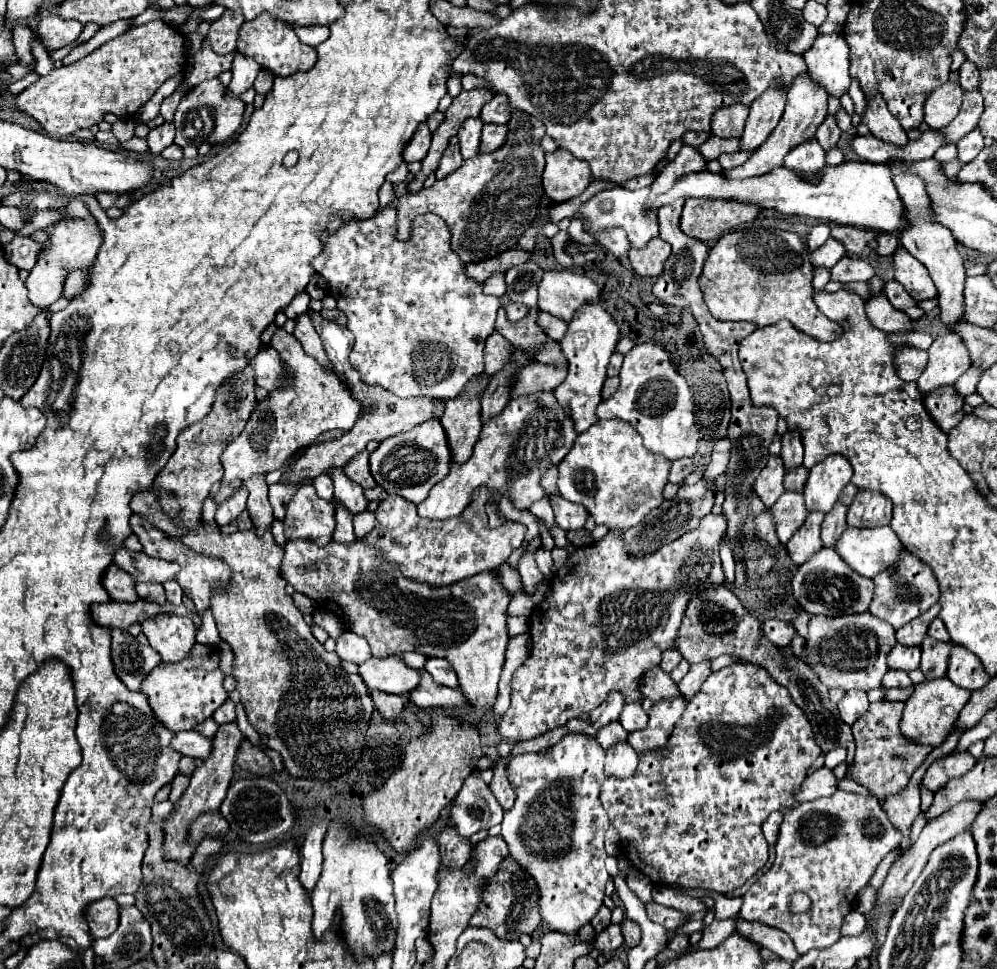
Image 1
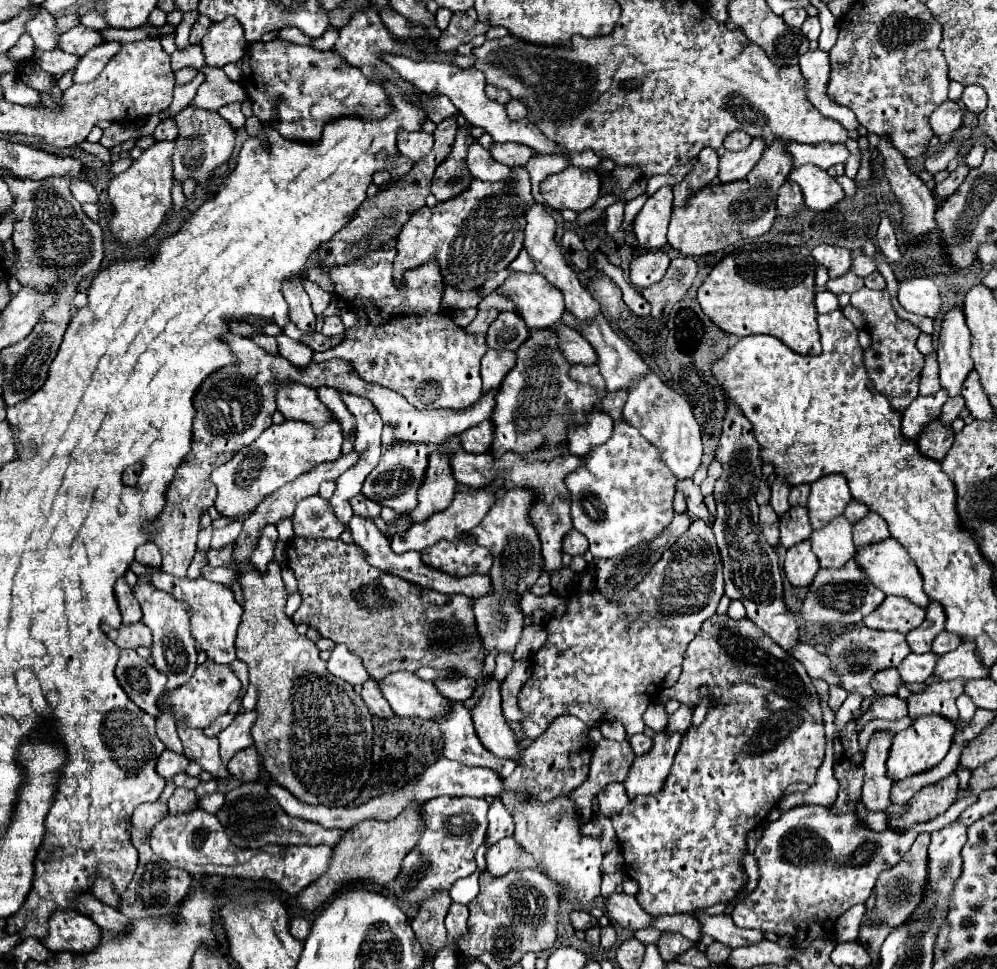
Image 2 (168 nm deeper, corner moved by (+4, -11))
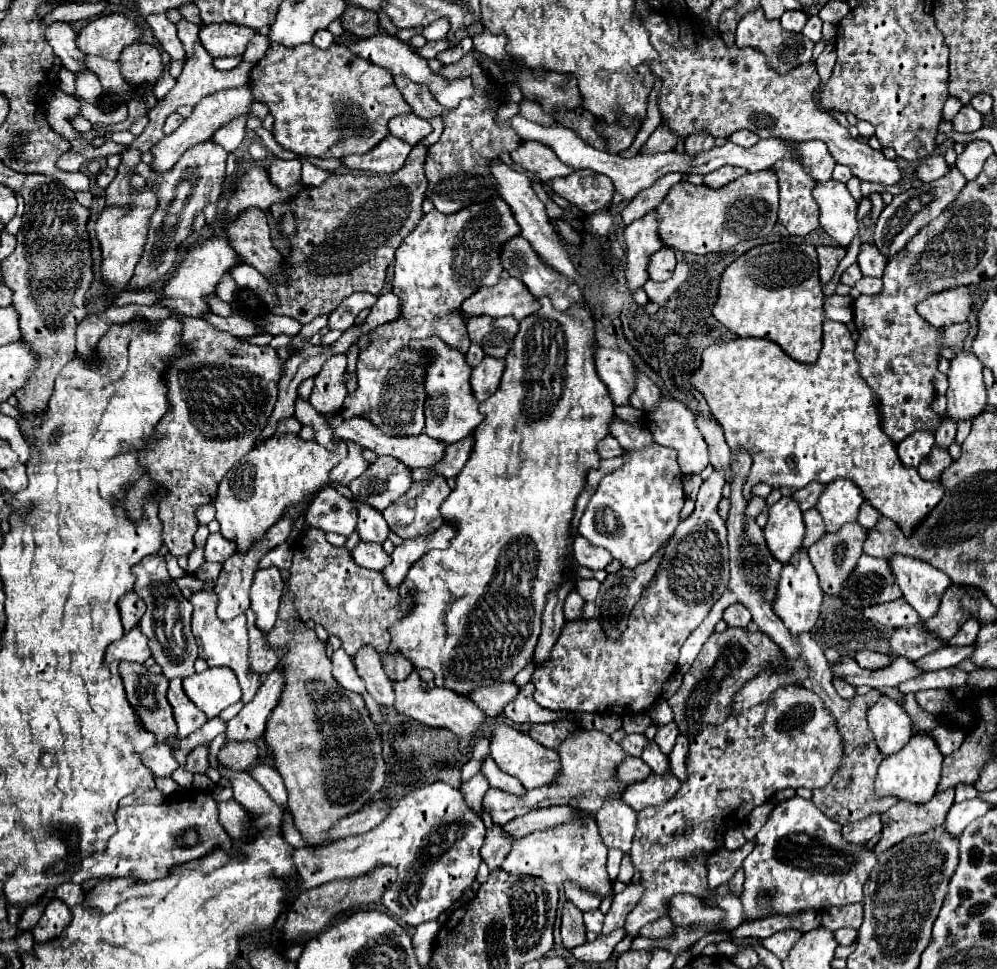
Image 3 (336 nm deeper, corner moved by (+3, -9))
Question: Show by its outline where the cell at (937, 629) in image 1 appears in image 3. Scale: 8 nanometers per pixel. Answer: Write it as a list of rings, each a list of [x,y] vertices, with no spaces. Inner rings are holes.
[[[970,618],[970,620],[966,620],[966,622],[960,626],[958,634],[956,634],[954,638],[950,638],[950,640],[948,640],[948,644],[950,644],[950,646],[970,646],[970,644],[974,642],[974,638],[976,638],[976,634],[978,634],[978,630],[980,630],[978,620]]]

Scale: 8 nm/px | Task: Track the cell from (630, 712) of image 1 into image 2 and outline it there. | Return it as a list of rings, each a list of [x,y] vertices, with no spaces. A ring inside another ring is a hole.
[[[635,734],[635,736],[629,738],[629,744],[633,746],[633,752],[635,752],[637,756],[643,756],[643,754],[649,752],[649,748],[653,746],[653,740],[651,740],[649,736],[645,736],[645,734]]]

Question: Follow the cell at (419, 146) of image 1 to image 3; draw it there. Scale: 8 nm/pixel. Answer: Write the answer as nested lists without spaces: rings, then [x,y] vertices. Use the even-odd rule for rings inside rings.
[[[404,114],[392,118],[388,122],[388,130],[392,136],[408,142],[410,146],[416,146],[432,132],[432,126],[428,124],[428,120],[422,120],[416,114]]]

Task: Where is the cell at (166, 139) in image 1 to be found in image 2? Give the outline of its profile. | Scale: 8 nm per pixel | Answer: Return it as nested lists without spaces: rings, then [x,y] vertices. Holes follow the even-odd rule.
[[[165,118],[165,120],[161,120],[159,124],[157,124],[157,128],[155,128],[155,132],[153,132],[153,138],[157,140],[157,142],[161,142],[161,140],[175,140],[177,138],[177,124],[175,124],[175,120],[173,118]]]

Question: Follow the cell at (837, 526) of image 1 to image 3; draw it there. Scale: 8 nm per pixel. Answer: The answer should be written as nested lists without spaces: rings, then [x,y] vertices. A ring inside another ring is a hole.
[[[852,522],[838,530],[838,534],[824,534],[814,546],[806,550],[820,578],[820,588],[826,594],[840,594],[842,584],[862,554],[864,540],[866,528],[862,528],[858,522]]]

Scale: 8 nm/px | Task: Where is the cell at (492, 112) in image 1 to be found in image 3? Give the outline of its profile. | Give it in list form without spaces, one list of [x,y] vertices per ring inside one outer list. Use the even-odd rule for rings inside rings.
[[[522,100],[522,102],[520,102],[520,116],[528,118],[528,120],[532,120],[532,122],[536,122],[536,124],[542,124],[542,126],[552,126],[552,124],[556,124],[554,118],[548,116],[548,114],[544,114],[542,108],[540,108],[536,102],[532,102],[532,100]]]

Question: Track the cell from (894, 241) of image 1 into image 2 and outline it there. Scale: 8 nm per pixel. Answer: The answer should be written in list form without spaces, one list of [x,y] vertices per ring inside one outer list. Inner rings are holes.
[[[855,256],[853,266],[851,266],[851,272],[857,272],[857,276],[865,278],[865,276],[869,276],[875,268],[877,268],[877,266],[875,266],[875,262],[873,262],[869,256]]]

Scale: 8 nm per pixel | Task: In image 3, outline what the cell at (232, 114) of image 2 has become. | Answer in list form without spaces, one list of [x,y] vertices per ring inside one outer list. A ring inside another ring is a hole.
[[[244,114],[242,118],[234,118],[234,122],[228,122],[226,126],[222,126],[220,130],[214,132],[214,142],[218,142],[220,146],[224,146],[228,152],[234,152],[236,146],[242,142],[244,132],[246,132],[246,122],[248,116]]]

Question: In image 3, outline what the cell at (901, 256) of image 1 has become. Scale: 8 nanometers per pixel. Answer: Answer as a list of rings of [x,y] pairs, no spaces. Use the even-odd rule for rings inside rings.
[[[958,286],[954,290],[944,290],[934,296],[928,296],[926,300],[918,302],[916,310],[918,314],[930,322],[932,326],[950,326],[964,322],[970,314],[972,296],[966,286]]]

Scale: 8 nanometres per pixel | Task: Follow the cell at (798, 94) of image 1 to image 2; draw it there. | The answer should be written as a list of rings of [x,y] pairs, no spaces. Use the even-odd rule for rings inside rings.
[[[773,144],[765,148],[761,160],[745,176],[745,180],[701,188],[695,192],[695,196],[689,198],[689,202],[685,202],[683,206],[675,206],[667,232],[669,246],[679,250],[683,256],[703,256],[731,246],[737,240],[755,238],[769,232],[777,216],[777,190],[791,172],[789,156],[785,156],[781,148],[785,148],[785,144]]]

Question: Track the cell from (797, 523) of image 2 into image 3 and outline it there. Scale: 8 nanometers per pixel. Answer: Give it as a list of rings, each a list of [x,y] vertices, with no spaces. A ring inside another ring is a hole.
[[[816,508],[806,510],[802,516],[804,516],[804,524],[806,524],[806,534],[804,534],[802,546],[808,548],[808,546],[812,546],[816,540],[820,540],[820,538],[826,534],[826,530],[824,530],[822,516],[820,516],[820,512],[818,512]]]

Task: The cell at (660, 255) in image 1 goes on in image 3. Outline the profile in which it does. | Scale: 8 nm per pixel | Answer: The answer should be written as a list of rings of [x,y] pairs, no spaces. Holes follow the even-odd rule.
[[[662,248],[658,252],[654,252],[650,256],[650,266],[648,266],[648,274],[650,280],[654,282],[664,282],[674,274],[674,266],[676,266],[676,256],[672,248]]]

